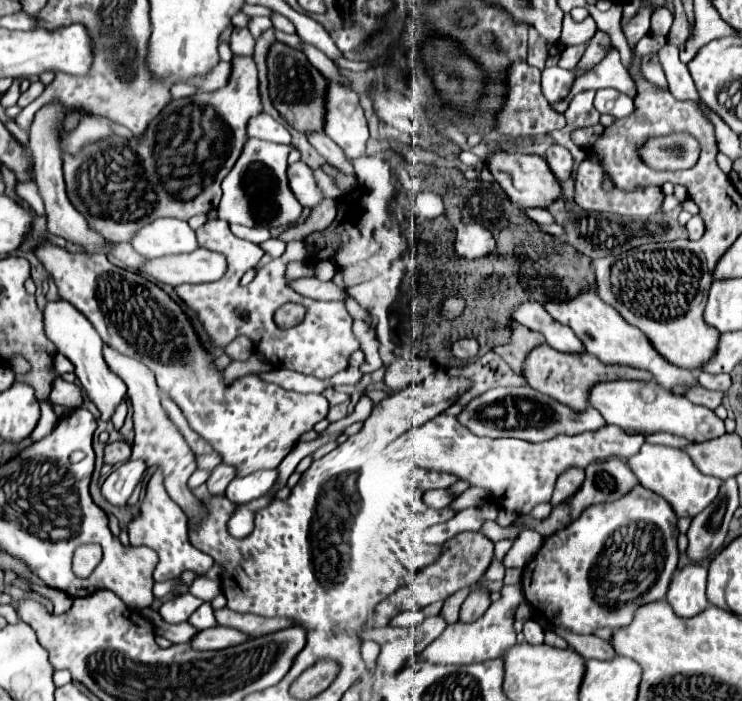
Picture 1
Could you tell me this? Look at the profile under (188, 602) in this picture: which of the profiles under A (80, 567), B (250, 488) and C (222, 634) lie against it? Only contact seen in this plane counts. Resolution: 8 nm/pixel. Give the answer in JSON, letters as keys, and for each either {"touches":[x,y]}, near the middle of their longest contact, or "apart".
{"A":"apart","B":"apart","C":"apart"}

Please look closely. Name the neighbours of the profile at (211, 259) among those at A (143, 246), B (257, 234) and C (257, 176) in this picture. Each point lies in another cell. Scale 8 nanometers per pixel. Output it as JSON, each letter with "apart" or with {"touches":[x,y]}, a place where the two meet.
{"A":{"touches":[173,253]},"B":"apart","C":"apart"}

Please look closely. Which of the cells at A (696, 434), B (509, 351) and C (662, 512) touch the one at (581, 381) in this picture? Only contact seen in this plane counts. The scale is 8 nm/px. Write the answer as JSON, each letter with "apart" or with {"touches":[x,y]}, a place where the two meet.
{"A":{"touches":[614,379]},"B":{"touches":[532,349]},"C":"apart"}

